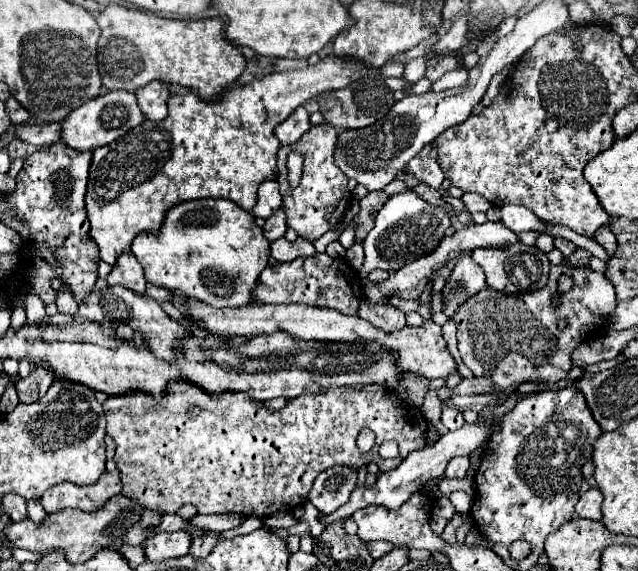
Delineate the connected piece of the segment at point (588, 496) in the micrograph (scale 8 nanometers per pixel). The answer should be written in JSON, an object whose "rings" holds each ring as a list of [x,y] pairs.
{"rings":[[[593,487],[581,495],[581,499],[575,505],[575,513],[583,519],[599,521],[601,519],[601,503],[603,503],[603,493],[597,487]]]}

